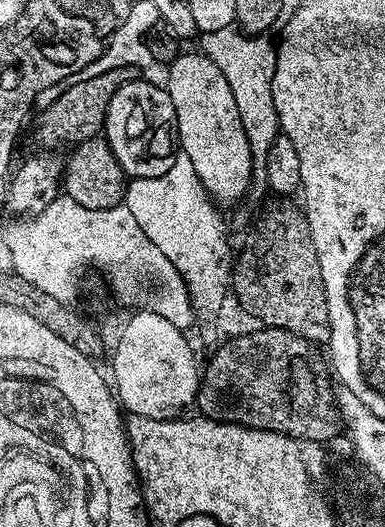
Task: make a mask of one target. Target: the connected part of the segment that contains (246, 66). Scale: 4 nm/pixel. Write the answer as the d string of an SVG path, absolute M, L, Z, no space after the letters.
M224 28L214 32L210 36L210 57L214 64L218 64L218 72L226 76L226 84L234 96L234 104L238 104L238 116L242 120L242 128L246 132L246 140L252 153L252 176L253 179L260 180L265 177L266 156L270 146L281 133L278 112L272 99L275 63L272 63L273 53L268 50L268 46L264 46L264 42L244 42L243 34L243 30L238 34L228 34L228 30Z

